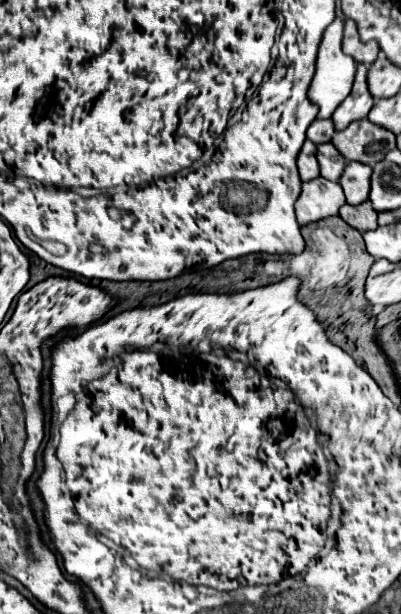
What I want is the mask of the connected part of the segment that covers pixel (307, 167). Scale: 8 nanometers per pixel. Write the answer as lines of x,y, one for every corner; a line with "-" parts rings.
310,140
304,142
304,146
302,146
300,154
298,154
298,170
300,170
300,178
304,182
320,176
318,162
316,162
316,144
312,144

